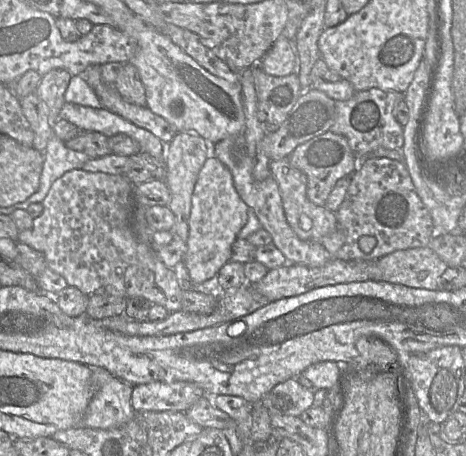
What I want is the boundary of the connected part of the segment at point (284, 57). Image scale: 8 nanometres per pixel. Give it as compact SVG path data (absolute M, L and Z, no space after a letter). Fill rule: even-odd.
M280 36L257 65L268 75L285 77L295 73L299 57L294 53L294 44Z

